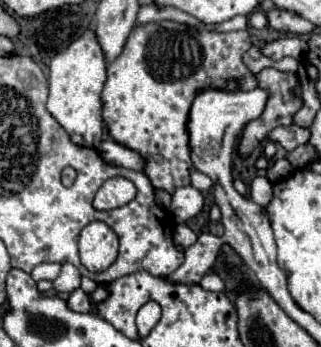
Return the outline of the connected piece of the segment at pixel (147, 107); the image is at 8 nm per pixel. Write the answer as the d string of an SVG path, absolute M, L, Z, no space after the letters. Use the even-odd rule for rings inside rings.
M158 21L134 27L124 51L116 61L108 63L108 81L102 91L102 119L108 133L120 145L134 149L146 161L144 173L154 189L164 189L174 193L176 187L190 185L190 141L188 141L188 115L190 105L200 89L220 89L226 91L228 81L236 81L240 91L250 91L258 87L258 81L250 69L246 69L242 55L250 49L252 39L248 31L206 31L198 27L188 27L176 21Z

